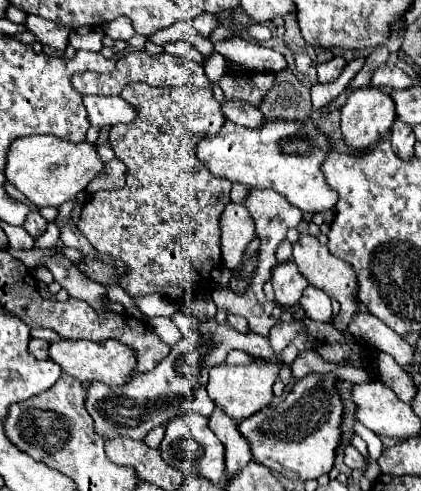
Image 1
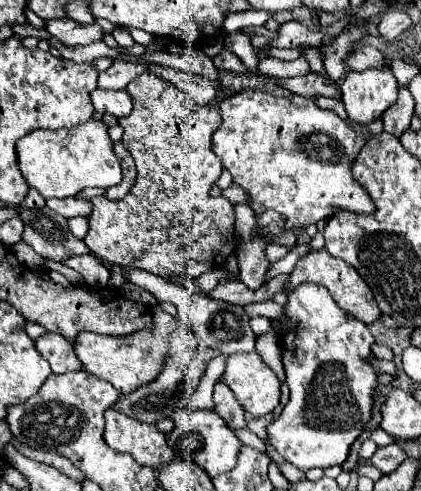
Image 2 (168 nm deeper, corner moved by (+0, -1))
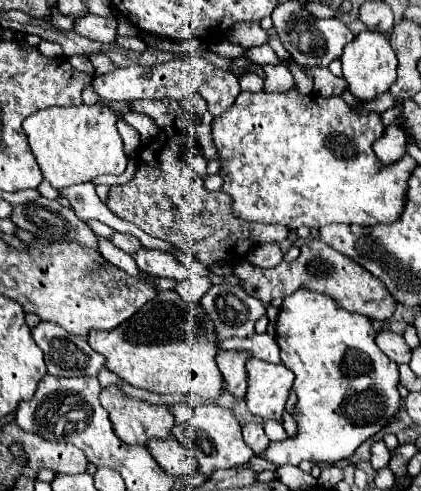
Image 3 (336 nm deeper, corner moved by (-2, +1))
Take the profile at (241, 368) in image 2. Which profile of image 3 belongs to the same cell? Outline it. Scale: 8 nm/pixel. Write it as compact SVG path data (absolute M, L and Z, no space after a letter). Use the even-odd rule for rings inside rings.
M259 358L249 360L247 408L263 420L283 422L293 378L293 372L285 364L271 364Z

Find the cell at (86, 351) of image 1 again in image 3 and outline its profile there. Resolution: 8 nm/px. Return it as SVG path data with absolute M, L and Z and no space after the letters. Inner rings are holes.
M173 290L159 292L157 298L149 300L133 318L119 324L117 330L111 330L111 332L93 330L87 340L89 340L89 346L93 346L93 350L101 352L107 358L105 366L113 374L117 374L121 380L125 380L127 384L131 384L135 388L143 388L143 390L159 392L159 394L189 394L189 392L193 392L205 400L217 400L225 390L221 370L217 368L217 362L215 362L219 344L217 344L213 320L207 316L207 312L201 308L201 304L185 302Z

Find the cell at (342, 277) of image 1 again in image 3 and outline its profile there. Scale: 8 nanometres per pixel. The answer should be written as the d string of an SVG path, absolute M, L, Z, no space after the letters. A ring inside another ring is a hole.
M311 240L311 242L303 244L299 258L291 264L281 262L279 266L265 270L265 268L251 264L249 260L241 260L233 266L233 274L241 280L241 286L247 294L259 298L265 304L269 304L273 298L285 298L285 296L293 294L295 290L305 288L305 290L333 296L333 300L339 306L343 306L351 312L359 312L371 320L391 318L391 314L395 312L395 306L397 306L397 302L393 300L393 296L389 294L385 284L381 284L379 278L365 272L365 268L359 266L355 260L333 250L331 246L327 246L321 240Z

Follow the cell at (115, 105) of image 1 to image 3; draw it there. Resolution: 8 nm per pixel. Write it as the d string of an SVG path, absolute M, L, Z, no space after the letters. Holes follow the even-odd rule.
M187 56L187 58L175 58L171 62L165 64L157 64L157 66L129 66L129 68L121 68L117 72L109 72L105 76L95 76L93 80L95 92L101 96L103 102L133 102L133 100L141 100L141 98L173 98L173 100L183 100L189 94L197 92L205 98L207 102L207 110L217 118L221 116L227 108L233 106L235 98L239 96L241 88L239 88L239 80L233 72L223 70L213 66L211 62L207 62L201 56Z

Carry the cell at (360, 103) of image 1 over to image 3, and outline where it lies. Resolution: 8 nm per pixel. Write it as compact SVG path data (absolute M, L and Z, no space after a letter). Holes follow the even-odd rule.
M373 30L359 32L353 38L353 42L345 44L341 64L343 64L343 78L347 80L349 90L353 92L355 98L363 102L369 102L377 94L383 94L385 90L389 90L389 86L397 78L397 56L389 46L389 38L381 32L373 32Z

